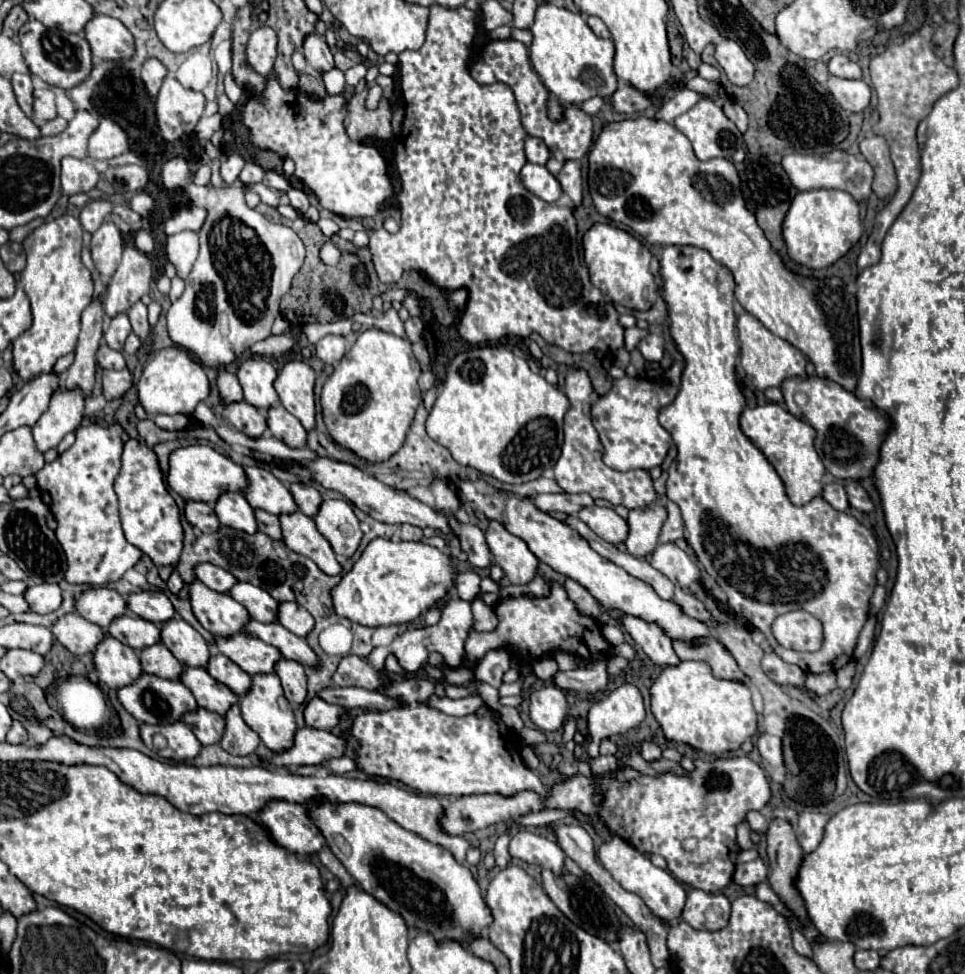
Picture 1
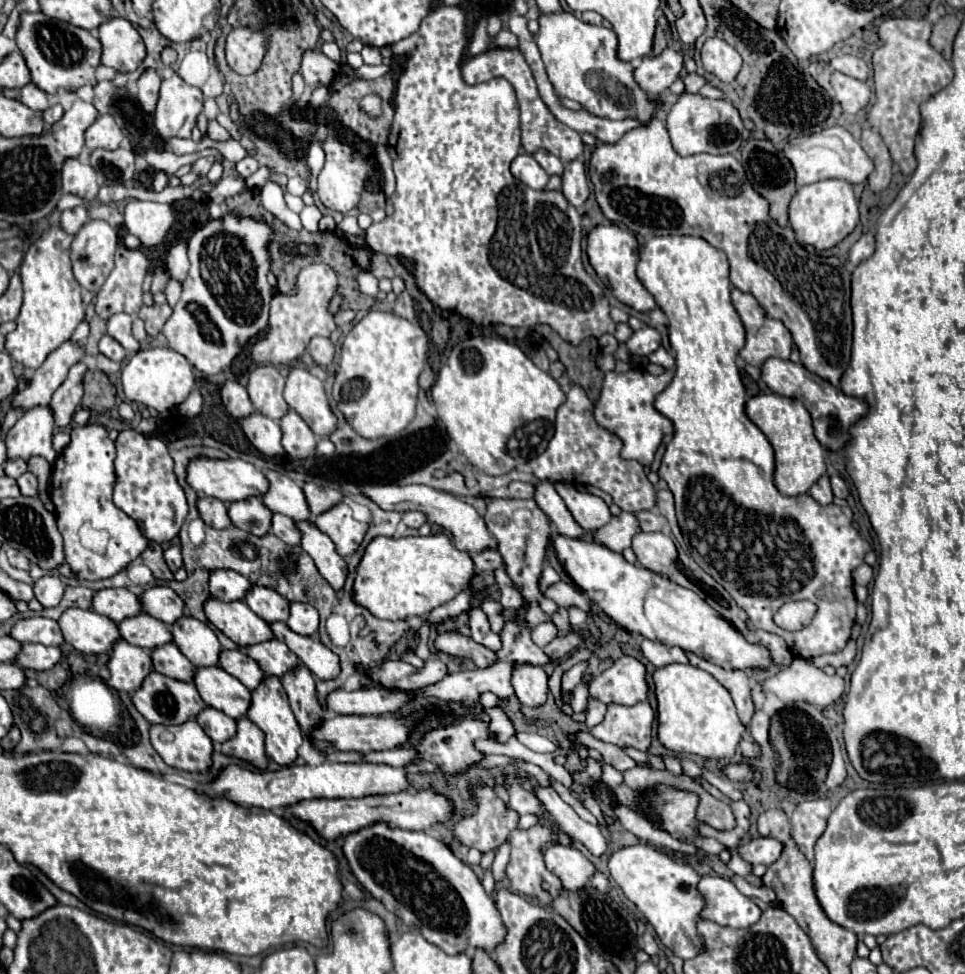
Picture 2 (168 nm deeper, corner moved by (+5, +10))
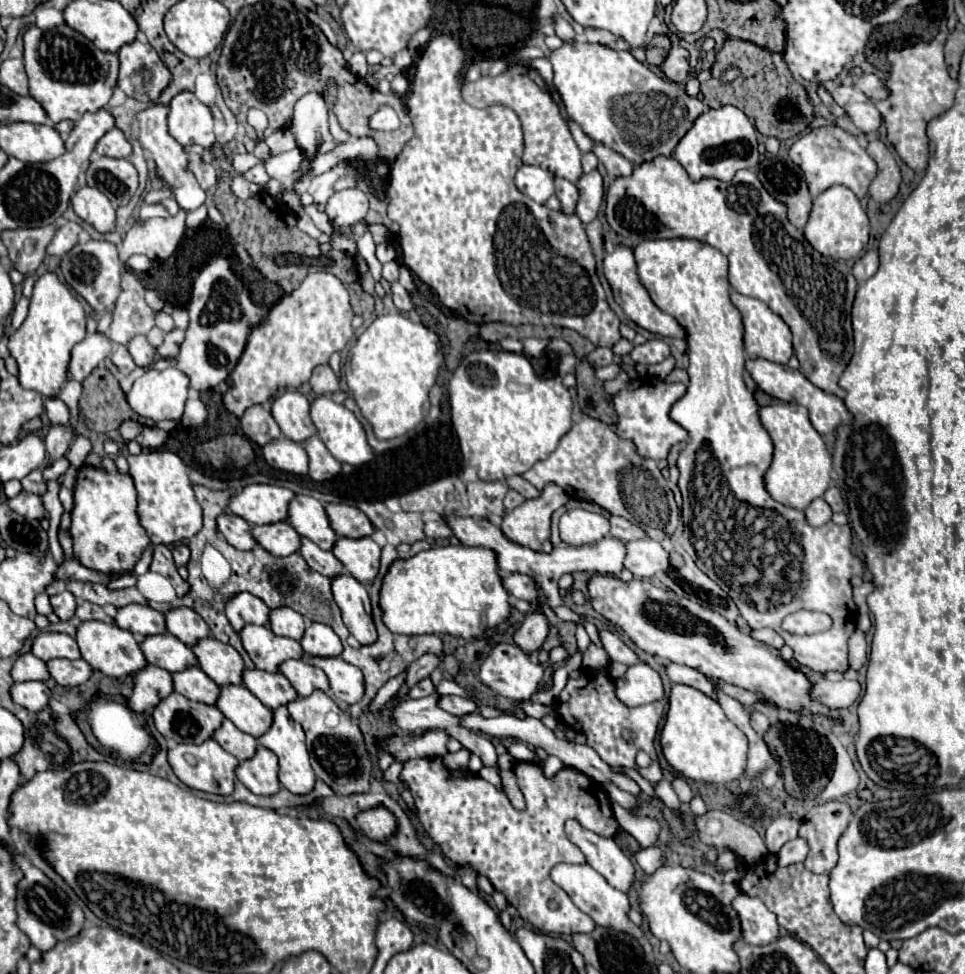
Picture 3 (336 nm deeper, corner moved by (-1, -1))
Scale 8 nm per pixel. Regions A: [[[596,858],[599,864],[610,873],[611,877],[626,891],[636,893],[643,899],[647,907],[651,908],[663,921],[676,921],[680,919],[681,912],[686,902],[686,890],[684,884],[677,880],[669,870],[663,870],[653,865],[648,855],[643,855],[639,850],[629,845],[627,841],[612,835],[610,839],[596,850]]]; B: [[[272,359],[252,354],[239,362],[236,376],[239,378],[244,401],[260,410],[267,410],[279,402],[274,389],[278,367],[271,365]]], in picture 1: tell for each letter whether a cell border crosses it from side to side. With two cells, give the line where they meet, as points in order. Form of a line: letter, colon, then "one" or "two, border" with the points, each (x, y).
A: one
B: one

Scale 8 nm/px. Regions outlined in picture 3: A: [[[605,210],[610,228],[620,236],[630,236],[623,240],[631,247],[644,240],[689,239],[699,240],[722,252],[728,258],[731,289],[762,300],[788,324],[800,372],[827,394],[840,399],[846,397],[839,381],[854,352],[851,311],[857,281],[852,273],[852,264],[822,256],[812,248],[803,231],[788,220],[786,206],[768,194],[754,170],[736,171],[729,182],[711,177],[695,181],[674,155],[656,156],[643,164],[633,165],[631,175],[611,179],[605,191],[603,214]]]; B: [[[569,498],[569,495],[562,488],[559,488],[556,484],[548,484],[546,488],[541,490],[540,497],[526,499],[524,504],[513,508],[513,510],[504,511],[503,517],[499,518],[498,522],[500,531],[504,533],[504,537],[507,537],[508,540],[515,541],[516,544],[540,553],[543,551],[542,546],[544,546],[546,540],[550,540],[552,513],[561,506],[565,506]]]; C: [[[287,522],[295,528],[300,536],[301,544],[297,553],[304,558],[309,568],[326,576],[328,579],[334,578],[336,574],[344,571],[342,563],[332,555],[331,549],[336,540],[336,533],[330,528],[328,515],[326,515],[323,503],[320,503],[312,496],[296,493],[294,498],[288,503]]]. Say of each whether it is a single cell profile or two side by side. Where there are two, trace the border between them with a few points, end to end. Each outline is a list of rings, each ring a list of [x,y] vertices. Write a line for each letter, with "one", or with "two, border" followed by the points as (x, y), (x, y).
A: one
B: one
C: two, border (300, 537), (304, 535), (324, 550), (330, 551)

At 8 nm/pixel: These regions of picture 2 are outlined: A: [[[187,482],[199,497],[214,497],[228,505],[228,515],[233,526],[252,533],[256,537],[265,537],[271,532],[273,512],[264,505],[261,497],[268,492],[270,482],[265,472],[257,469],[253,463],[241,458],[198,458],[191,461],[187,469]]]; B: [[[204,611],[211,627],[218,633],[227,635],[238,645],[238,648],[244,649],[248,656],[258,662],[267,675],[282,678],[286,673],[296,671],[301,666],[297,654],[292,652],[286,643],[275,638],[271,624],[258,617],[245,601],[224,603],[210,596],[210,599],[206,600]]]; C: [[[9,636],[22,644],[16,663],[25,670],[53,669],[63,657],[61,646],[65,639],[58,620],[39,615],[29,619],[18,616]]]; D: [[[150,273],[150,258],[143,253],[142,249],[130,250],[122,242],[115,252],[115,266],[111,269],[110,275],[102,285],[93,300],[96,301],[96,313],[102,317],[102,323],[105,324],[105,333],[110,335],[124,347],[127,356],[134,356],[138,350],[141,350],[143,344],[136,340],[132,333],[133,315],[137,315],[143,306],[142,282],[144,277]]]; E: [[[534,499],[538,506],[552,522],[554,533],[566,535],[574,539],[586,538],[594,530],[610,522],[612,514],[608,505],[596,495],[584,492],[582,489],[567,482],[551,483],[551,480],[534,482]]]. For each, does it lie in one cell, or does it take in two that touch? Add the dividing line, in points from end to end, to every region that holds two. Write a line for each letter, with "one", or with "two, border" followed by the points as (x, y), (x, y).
A: two, border (260, 498), (258, 496), (250, 496), (227, 504)
B: two, border (275, 638), (259, 642), (243, 648)
C: two, border (22, 644), (37, 642), (60, 646)
D: two, border (132, 316), (125, 312), (118, 312), (105, 324)
E: two, border (553, 484), (553, 488), (562, 499), (570, 515), (588, 534)

